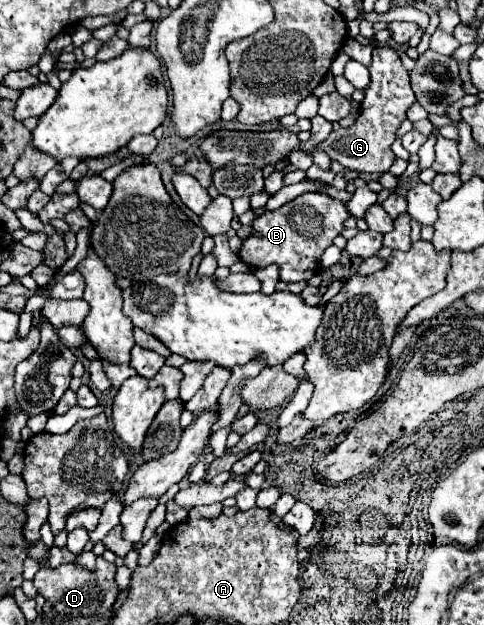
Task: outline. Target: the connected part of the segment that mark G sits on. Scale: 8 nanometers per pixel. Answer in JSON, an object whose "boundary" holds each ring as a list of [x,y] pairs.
{"boundary":[[[377,45],[373,51],[373,63],[369,67],[371,81],[365,87],[365,99],[359,107],[357,121],[347,129],[331,131],[329,137],[313,147],[313,151],[325,151],[331,161],[341,163],[347,169],[367,171],[367,173],[385,173],[389,171],[395,155],[391,143],[395,141],[397,129],[405,121],[407,109],[415,103],[415,93],[409,85],[409,73],[403,69],[399,53],[389,45]]]}

